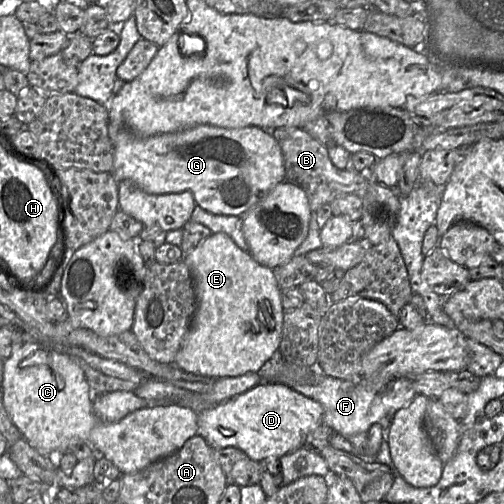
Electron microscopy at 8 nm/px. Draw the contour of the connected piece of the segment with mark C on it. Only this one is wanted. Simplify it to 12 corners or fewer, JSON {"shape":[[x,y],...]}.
{"shape":[[36,342],[4,360],[12,422],[47,456],[81,439],[122,474],[198,434],[174,403],[100,422],[77,361]]}

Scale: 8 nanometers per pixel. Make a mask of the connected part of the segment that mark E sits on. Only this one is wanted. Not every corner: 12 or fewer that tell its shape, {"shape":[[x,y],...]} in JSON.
{"shape":[[225,233],[184,260],[196,311],[174,364],[212,379],[279,351],[275,271]]}

